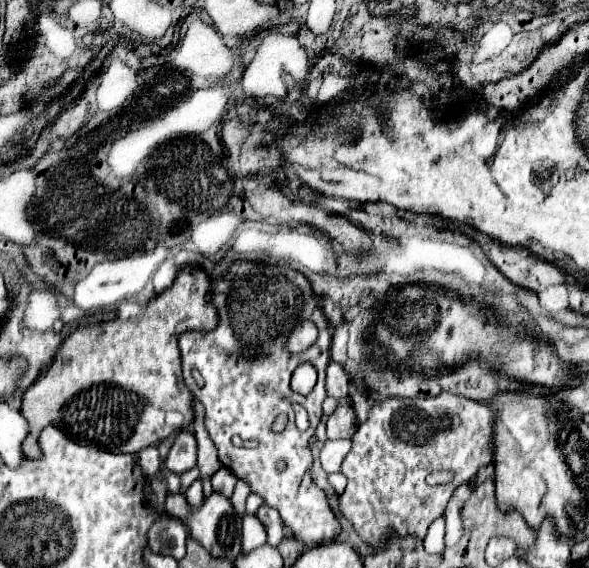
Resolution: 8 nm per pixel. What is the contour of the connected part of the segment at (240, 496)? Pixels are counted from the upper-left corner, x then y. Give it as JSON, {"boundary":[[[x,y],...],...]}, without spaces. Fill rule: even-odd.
{"boundary":[[[237,481],[235,485],[235,491],[233,491],[233,497],[231,497],[231,503],[235,507],[235,511],[239,515],[245,515],[245,501],[247,501],[247,495],[251,493],[249,485],[245,485],[245,481]]]}

